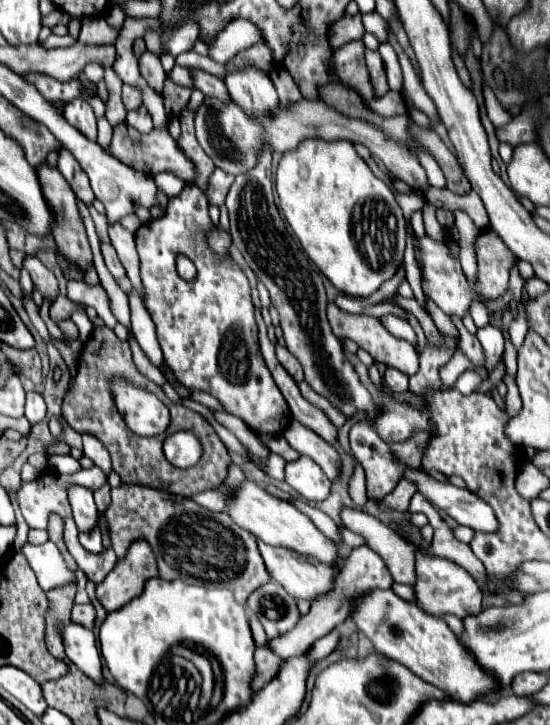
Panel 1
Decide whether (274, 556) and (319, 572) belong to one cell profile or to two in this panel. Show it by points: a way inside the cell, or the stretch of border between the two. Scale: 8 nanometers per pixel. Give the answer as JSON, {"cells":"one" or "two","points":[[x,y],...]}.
{"cells":"one","points":[[320,574]]}

